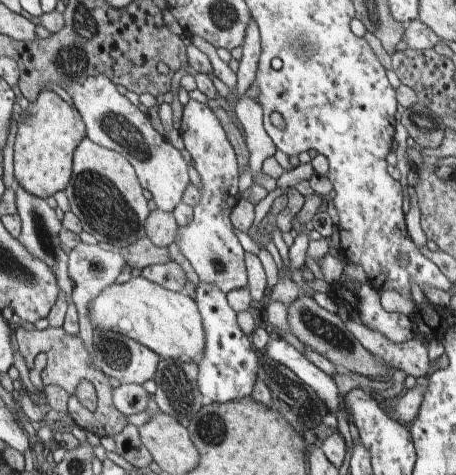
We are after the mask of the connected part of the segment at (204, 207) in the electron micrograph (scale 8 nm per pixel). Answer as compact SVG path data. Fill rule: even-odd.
M193 98L183 108L179 131L191 154L192 163L201 176L202 187L198 205L193 208L194 220L189 225L178 227L175 242L194 267L201 282L215 284L227 294L231 290L245 288L249 283L246 252L239 244L234 232L236 229L230 220L231 210L239 201L236 189L239 187L240 173L237 171L233 146L213 110Z

